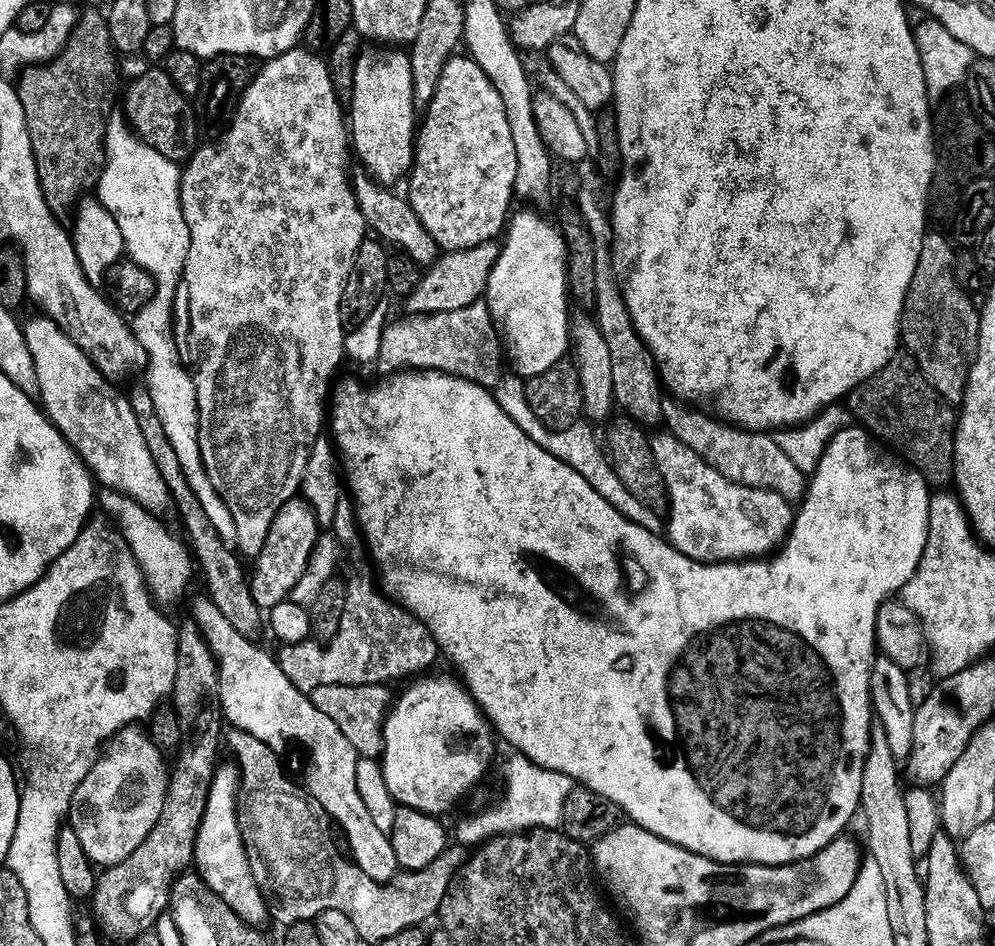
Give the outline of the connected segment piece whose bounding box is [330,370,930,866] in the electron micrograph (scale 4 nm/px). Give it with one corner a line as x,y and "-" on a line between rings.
401,370
387,377
381,384
373,388
363,388
360,384
344,384
336,392
336,405
330,408
330,428
332,424
331,439
334,441
335,451
342,461
342,472
346,478
346,488
352,491
351,499
354,501
354,512
358,517
361,533
367,551
370,553
371,563
378,573
378,584
391,599
400,607
405,608
412,616
417,616
430,630
430,634
438,642
443,659
449,660
457,668
459,679
468,693
472,695
484,719
494,729
495,735
500,736
519,755
533,760
538,766
546,770
554,770
569,776
577,785
594,790
602,794
602,798
610,798
620,808
621,813
638,828
645,828
650,834
662,838
666,842
685,848
699,856
705,856
719,864
767,864
779,866
782,864
797,864
800,860
809,860
816,856
827,844
841,839
845,835
844,827
851,822
861,811
862,798
862,770
866,766
866,758
870,738
872,737
872,691
870,678
872,666
878,659
878,645
876,643
876,623
878,610
897,594
903,593
904,587
914,578
918,566
922,562
922,554
926,550
928,541
928,519
930,518
930,485
921,472
917,472
911,464
897,458
891,451
885,450
863,427
848,428
826,450
818,470
811,473
808,491
802,501
804,509
795,513
792,521
792,533
789,534
783,548
771,558
760,558
755,562
733,562
730,564
700,564
697,560
686,558
678,549
673,548
664,536
656,536
650,530
638,526
633,520
627,520
623,514
578,470
566,466
554,454
550,454
538,442
534,442
519,428
498,406
495,395
489,389
478,386
469,380
457,376
447,376
444,372
433,370

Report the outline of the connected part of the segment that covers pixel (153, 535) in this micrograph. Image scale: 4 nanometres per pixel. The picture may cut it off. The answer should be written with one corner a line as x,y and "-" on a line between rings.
104,488
99,493
98,504
104,507
103,515
124,535
124,540
130,546
134,558
144,575
144,582
152,599
161,609
168,610
171,604
176,603
180,595
188,588
192,580
194,564
190,559
189,551
184,550
183,544
163,524
161,517
155,512
147,512
134,498
116,492
113,488

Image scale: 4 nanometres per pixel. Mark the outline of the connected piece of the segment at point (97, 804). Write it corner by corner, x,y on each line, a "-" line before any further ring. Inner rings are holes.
129,726
116,733
107,745
106,751
97,759
95,766
86,774
82,786
72,799
70,828
78,834
78,842
82,842
82,850
101,869
112,868
118,862
126,862
146,838
158,826
158,818
162,818
162,806
168,793
169,761
164,761
165,753
152,740
147,731
139,732
139,727

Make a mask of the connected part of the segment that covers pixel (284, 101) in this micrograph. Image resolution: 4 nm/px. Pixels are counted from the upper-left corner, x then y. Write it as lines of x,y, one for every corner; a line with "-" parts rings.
297,46
291,52
277,56
275,60
267,61
257,71
252,84
244,92
244,97
240,99
240,107
236,109
230,123
227,125
224,137
217,142
216,145
205,143
203,146
197,147
195,154
191,160
183,165
182,175
180,177
180,201
182,202
182,214
186,218
186,226
190,226
190,254
186,258
186,266
184,267
183,287
188,288
188,348
186,344
186,356
190,361
192,371
192,381
196,387
196,397
198,398
198,414
200,415
200,444
202,460
205,464
206,474
209,475
210,482
213,483
214,490
221,496
222,502
229,507
230,514
233,515
234,524
237,526
237,532
234,535
234,544
237,549
245,557
255,558
262,554
262,546
266,546
266,538
270,534
270,526
274,526
274,518
284,509
289,507
293,502
292,499
297,498
301,491
303,476
307,473
307,462
311,458
312,448
315,446
317,437
321,435
320,427
326,424
326,406
324,408
322,402
324,400
324,390
328,384
328,371
335,364
344,362
346,353
344,350
344,337
346,329
340,311
342,310
342,294
346,282
350,278
350,270
354,266
354,258
358,254
358,250
362,246
362,242
366,239
366,225
364,215
356,201
356,189
354,187
353,177
348,177
348,152
350,156
350,124
346,119
345,105
337,98
334,90
334,82
330,82
330,74
328,66
323,55
317,54
307,47

